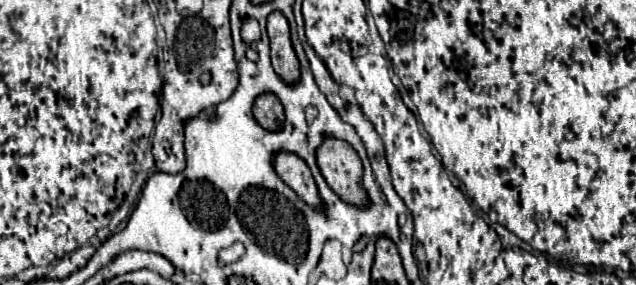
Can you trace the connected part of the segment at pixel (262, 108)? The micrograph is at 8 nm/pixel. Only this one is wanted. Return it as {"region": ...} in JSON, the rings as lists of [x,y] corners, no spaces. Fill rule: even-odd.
{"region":[[[264,93],[254,103],[254,117],[266,131],[278,131],[284,123],[284,109],[276,95]]]}

